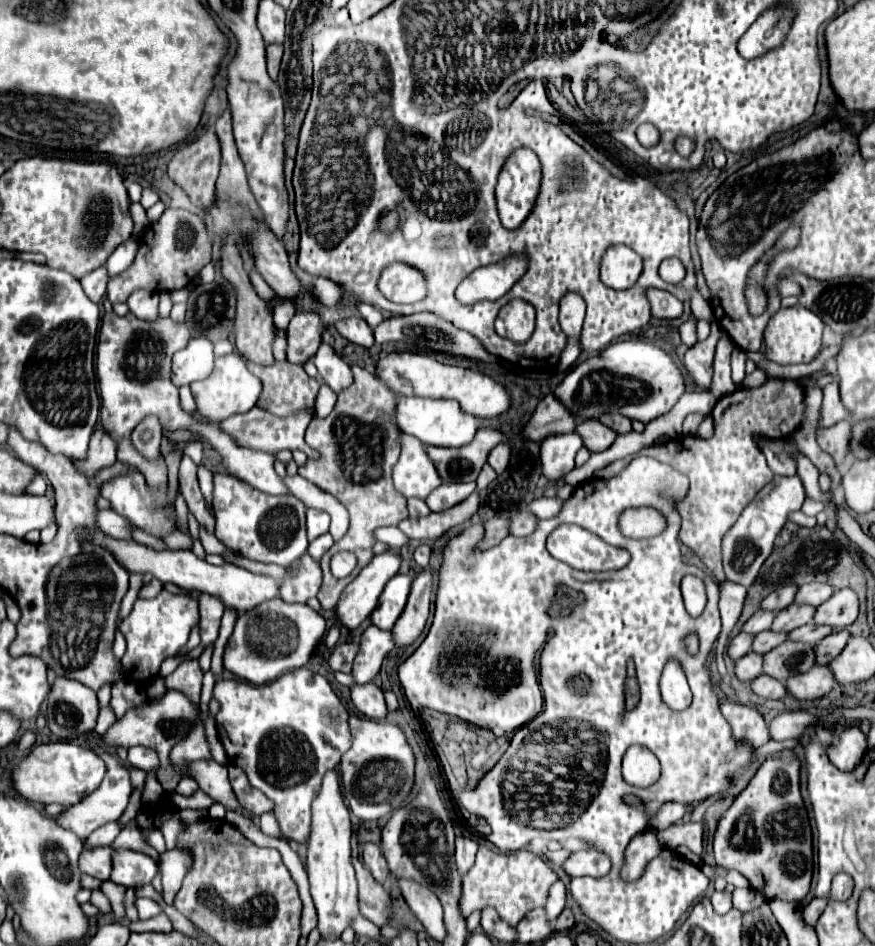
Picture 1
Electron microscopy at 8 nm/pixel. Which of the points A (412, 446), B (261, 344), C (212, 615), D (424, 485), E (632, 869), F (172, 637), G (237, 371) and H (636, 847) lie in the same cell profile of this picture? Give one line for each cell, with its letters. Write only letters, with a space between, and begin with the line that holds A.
A D
B
C
E H
F
G

